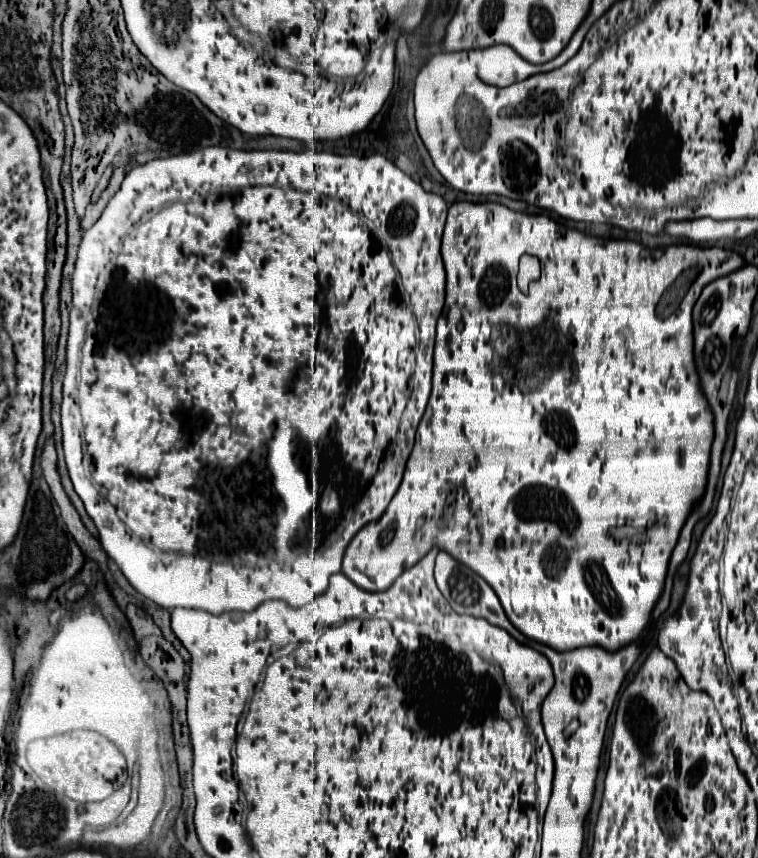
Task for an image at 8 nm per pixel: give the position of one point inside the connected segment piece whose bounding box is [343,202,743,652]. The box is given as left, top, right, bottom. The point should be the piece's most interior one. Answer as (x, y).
(603, 481)

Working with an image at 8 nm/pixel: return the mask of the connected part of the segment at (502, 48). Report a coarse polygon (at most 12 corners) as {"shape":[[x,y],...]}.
{"shape":[[573,38],[545,64],[523,60],[511,46],[475,50],[477,76],[499,88],[555,70],[571,56]]}

